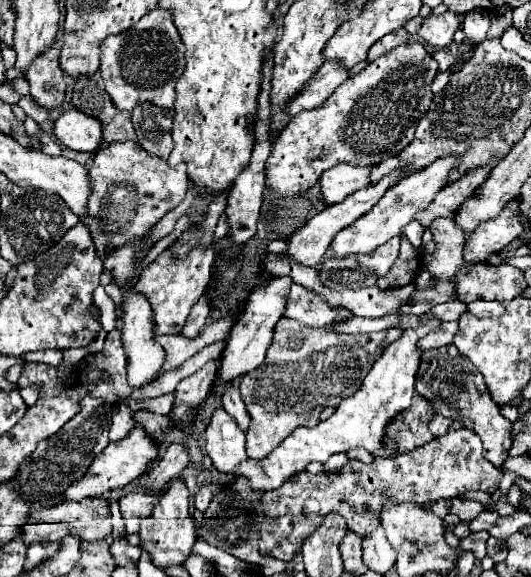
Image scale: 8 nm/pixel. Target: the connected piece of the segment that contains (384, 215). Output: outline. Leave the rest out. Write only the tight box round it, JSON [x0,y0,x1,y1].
[332,155,456,257]

